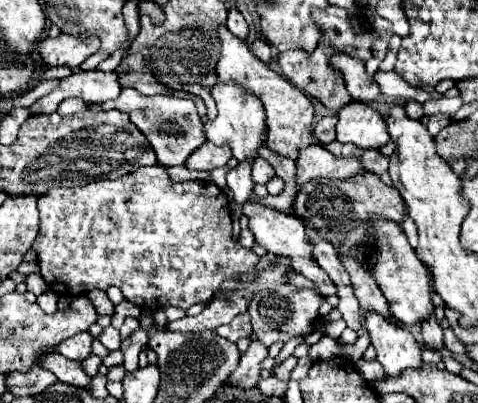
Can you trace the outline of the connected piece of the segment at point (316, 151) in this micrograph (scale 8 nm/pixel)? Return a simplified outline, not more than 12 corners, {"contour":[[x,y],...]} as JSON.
{"contour":[[320,145],[300,149],[298,189],[310,179],[362,173],[358,159],[338,159]]}

